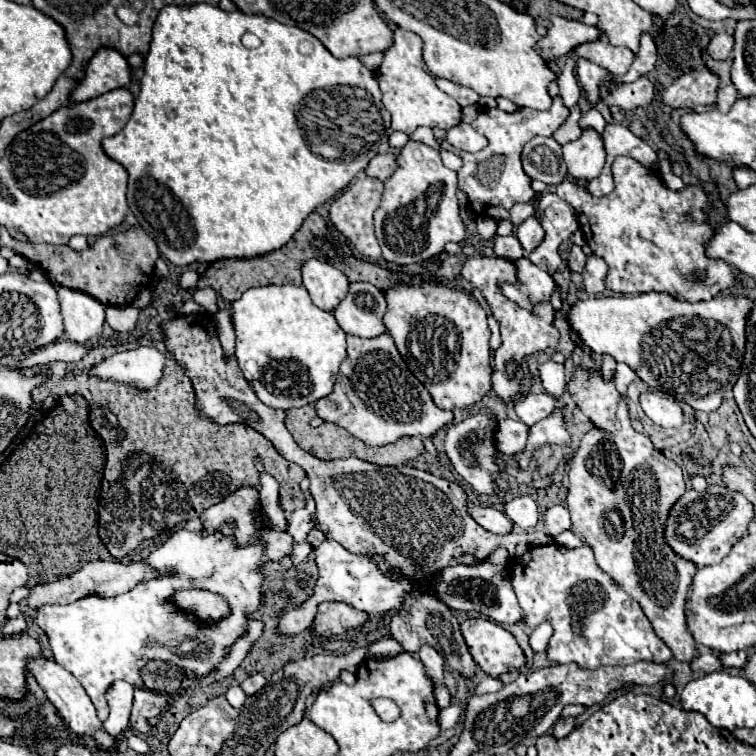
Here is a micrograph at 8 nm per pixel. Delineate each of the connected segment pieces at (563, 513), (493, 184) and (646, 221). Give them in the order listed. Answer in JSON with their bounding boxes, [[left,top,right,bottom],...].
[[544,505,572,537],[440,81,570,235],[556,157,732,301]]

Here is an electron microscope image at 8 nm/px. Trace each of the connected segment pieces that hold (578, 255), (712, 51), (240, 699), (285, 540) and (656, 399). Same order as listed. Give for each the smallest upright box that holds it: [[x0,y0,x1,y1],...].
[[568,245,586,273],[708,33,734,59],[226,683,246,707],[260,529,292,563],[640,393,682,427]]

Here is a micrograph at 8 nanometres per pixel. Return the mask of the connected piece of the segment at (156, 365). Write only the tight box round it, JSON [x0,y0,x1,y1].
[88,347,166,391]

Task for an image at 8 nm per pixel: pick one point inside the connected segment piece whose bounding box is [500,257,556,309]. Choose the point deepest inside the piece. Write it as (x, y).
(533, 284)

